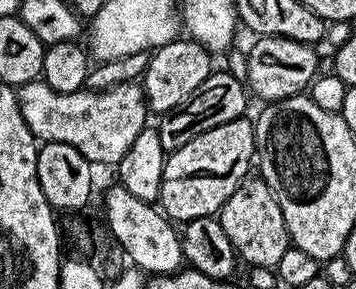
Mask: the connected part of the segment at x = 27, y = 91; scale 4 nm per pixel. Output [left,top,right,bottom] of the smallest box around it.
[17,79,149,166]

